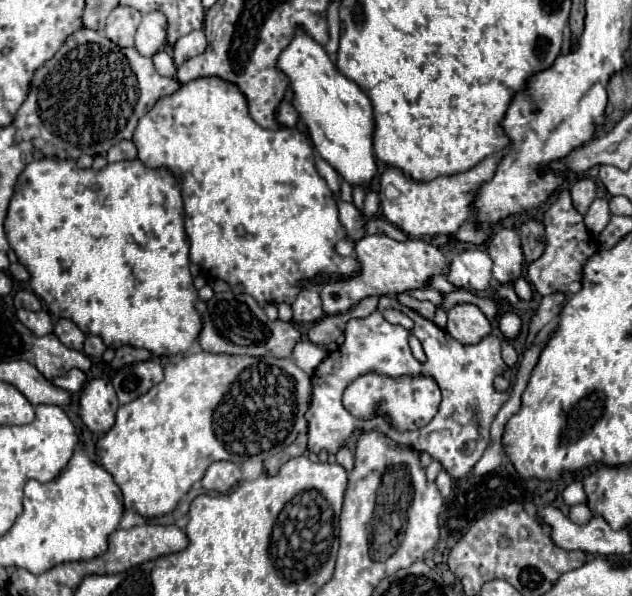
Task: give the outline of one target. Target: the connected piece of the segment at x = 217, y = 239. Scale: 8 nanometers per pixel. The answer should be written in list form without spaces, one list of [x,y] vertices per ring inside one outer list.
[[[217,76],[197,78],[197,80],[187,82],[187,84],[181,84],[173,94],[159,98],[155,102],[155,106],[143,118],[139,118],[131,140],[137,148],[137,158],[143,164],[147,164],[149,168],[159,168],[159,166],[169,168],[181,180],[183,206],[185,206],[185,232],[191,240],[191,262],[197,264],[211,278],[219,278],[219,280],[227,282],[233,292],[253,296],[261,308],[265,308],[269,304],[281,304],[281,302],[293,304],[295,296],[301,290],[311,288],[317,282],[323,284],[323,282],[329,282],[335,278],[351,278],[351,276],[357,276],[361,272],[361,264],[357,258],[343,258],[335,252],[335,244],[339,240],[345,240],[347,234],[339,222],[337,202],[335,202],[331,190],[327,188],[327,182],[315,170],[315,152],[313,152],[311,140],[303,132],[299,132],[297,128],[267,130],[267,128],[261,128],[259,124],[255,124],[253,118],[249,116],[249,108],[247,108],[247,100],[245,100],[243,92],[235,84],[225,82]]]

